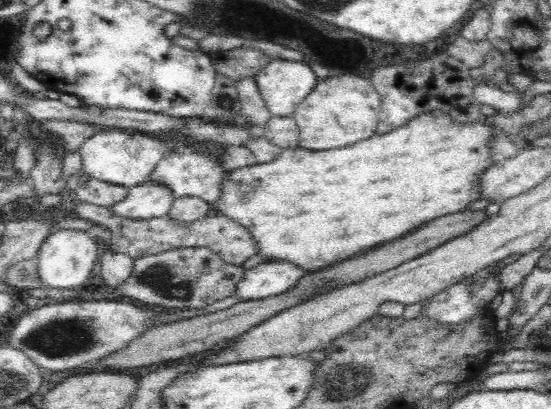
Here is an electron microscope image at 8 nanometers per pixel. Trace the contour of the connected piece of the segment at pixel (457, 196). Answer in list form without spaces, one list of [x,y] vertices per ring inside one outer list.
[[[433,110],[416,115],[389,133],[345,147],[323,151],[299,146],[286,149],[270,162],[227,171],[227,177],[221,183],[221,196],[212,205],[212,213],[243,225],[259,245],[257,254],[267,261],[291,263],[315,272],[339,264],[369,247],[400,239],[437,217],[462,212],[471,201],[479,200],[477,175],[497,158],[487,147],[491,131],[492,125],[485,120],[459,124],[449,114]]]

